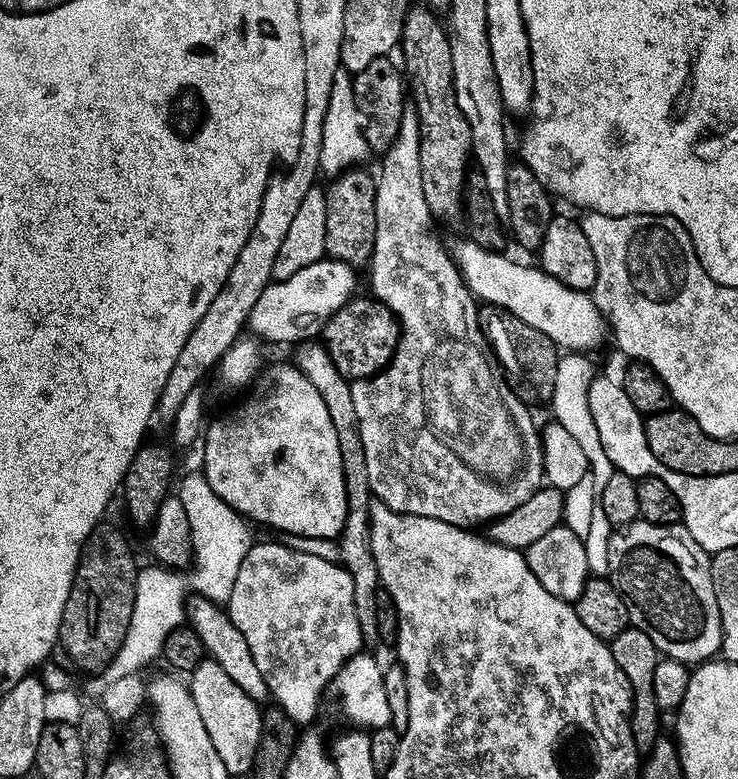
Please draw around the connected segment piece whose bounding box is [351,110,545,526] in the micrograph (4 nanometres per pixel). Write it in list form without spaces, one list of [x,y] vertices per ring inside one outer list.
[[[406,110],[401,116],[398,134],[389,148],[382,153],[380,172],[376,176],[376,237],[372,247],[372,289],[371,295],[383,302],[396,316],[400,324],[400,341],[396,343],[396,353],[375,375],[364,380],[351,381],[356,415],[356,428],[360,431],[362,445],[366,456],[366,474],[369,476],[371,495],[379,503],[390,506],[395,512],[406,512],[415,516],[438,518],[447,524],[461,526],[476,526],[482,520],[491,522],[501,516],[513,512],[526,498],[530,498],[545,483],[544,451],[540,445],[541,429],[536,428],[532,416],[528,413],[529,405],[504,381],[504,372],[480,329],[480,316],[476,313],[477,297],[464,283],[460,269],[453,257],[444,253],[440,240],[424,225],[424,219],[429,219],[430,213],[426,206],[426,194],[422,194],[422,170],[420,169],[420,119],[415,110]]]

